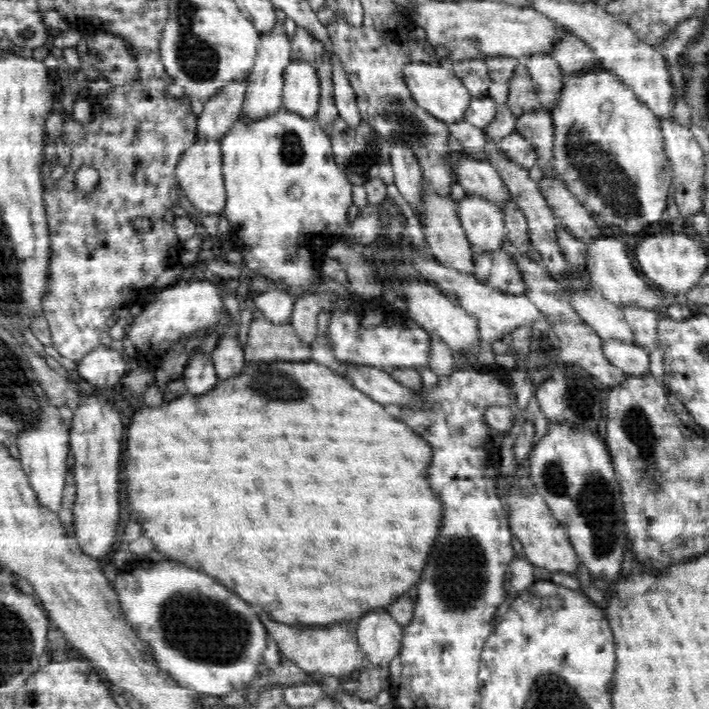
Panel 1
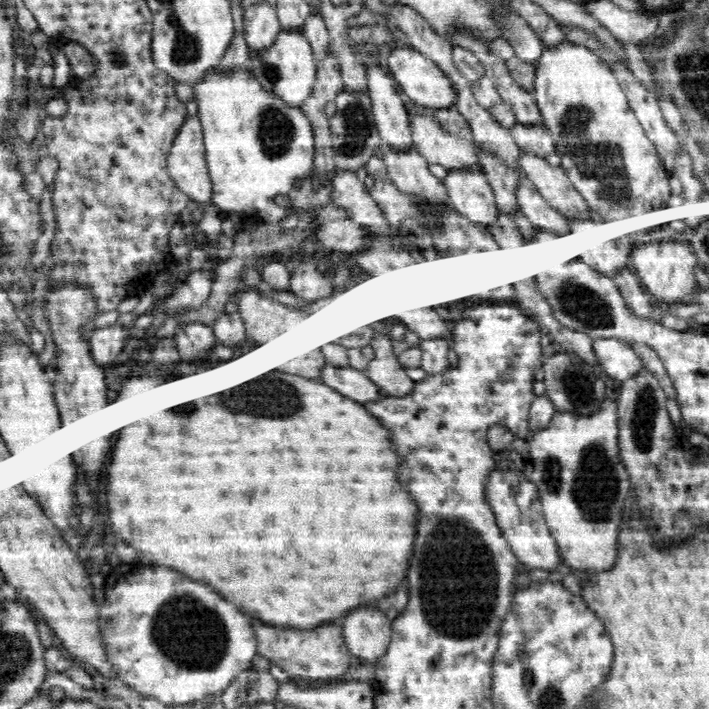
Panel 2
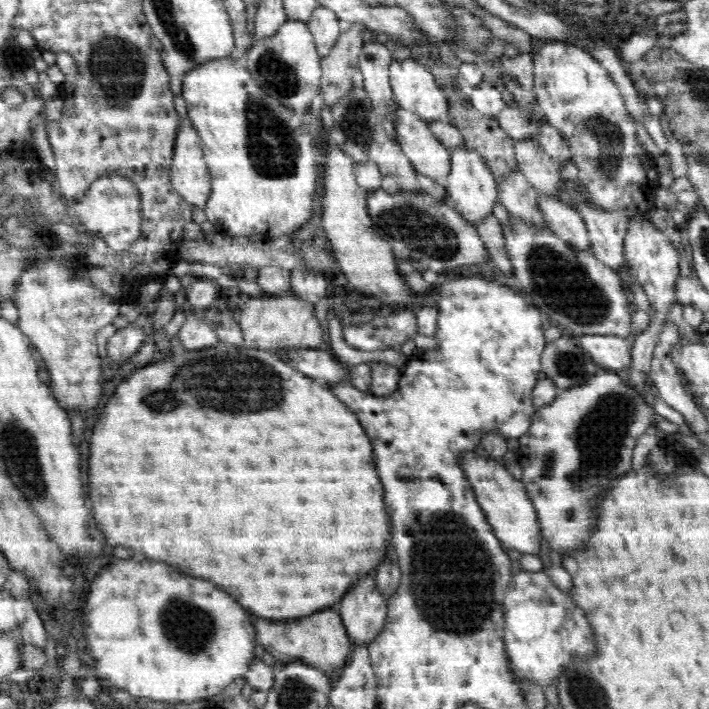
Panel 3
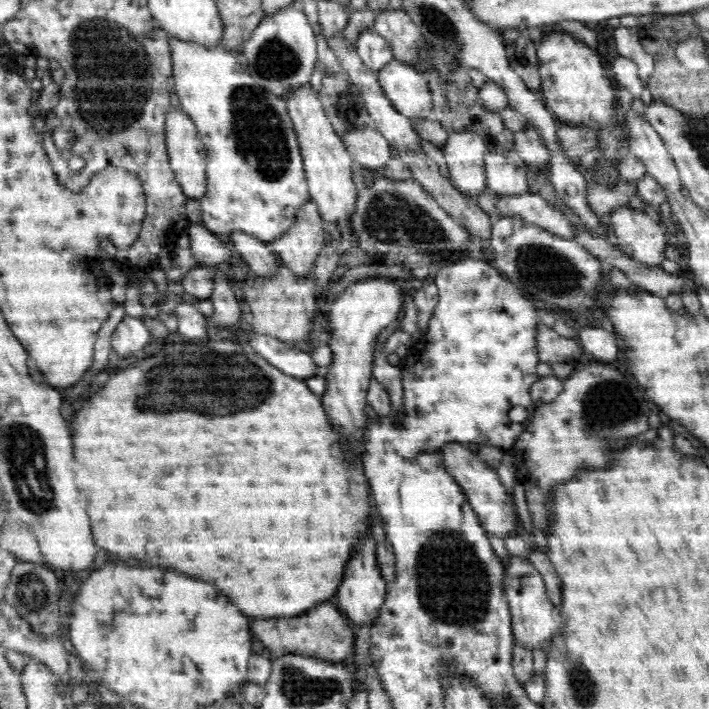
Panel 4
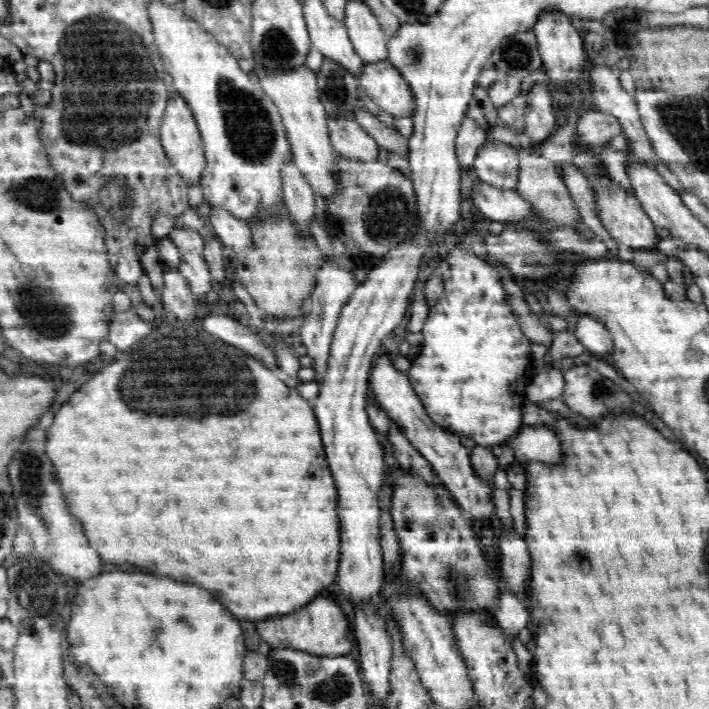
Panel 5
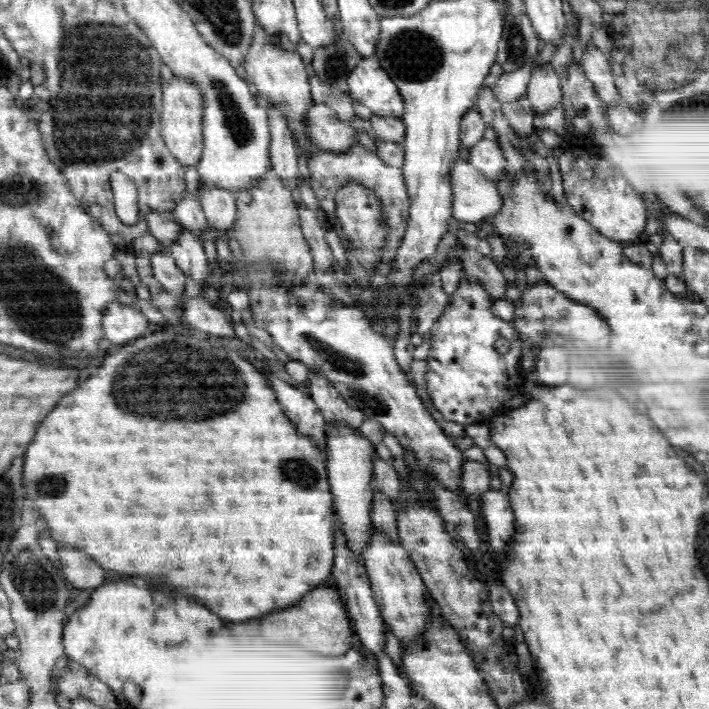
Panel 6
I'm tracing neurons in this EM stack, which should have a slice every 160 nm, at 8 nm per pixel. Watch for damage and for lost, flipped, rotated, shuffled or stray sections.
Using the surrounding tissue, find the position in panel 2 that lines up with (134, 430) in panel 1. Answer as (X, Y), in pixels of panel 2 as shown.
(133, 438)

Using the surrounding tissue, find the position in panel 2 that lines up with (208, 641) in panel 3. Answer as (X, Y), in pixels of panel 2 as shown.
(210, 648)

